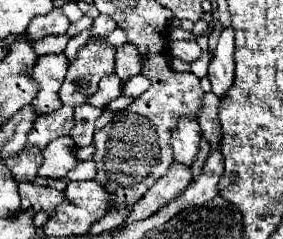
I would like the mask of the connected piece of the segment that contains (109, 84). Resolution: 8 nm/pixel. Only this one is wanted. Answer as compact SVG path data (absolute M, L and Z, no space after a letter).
M113 71L111 75L107 75L107 79L99 81L97 93L91 95L91 99L87 103L103 107L103 103L109 103L109 101L113 101L113 99L117 99L121 95L121 87L123 87L123 83L121 83L119 75Z

